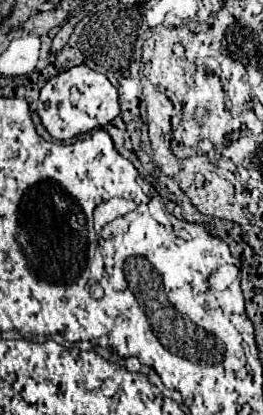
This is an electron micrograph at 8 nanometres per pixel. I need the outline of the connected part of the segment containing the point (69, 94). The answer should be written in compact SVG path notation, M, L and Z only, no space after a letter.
M74 66L66 72L60 72L40 90L38 116L42 118L42 124L50 136L56 140L70 140L74 136L92 132L98 126L110 124L118 114L120 104L116 88L104 74L94 72L88 66Z

